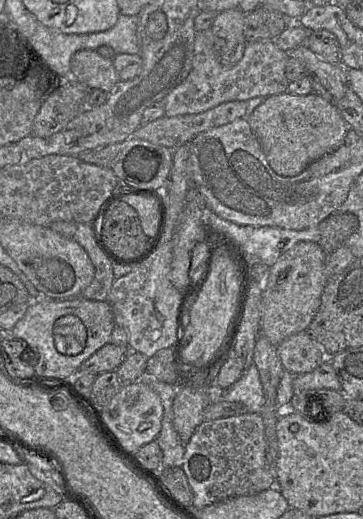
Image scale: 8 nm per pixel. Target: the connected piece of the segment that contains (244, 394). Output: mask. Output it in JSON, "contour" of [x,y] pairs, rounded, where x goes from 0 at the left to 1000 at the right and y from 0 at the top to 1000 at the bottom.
{"contour":[[[694,701],[667,724],[628,750],[617,750],[609,773],[667,776],[683,796],[719,798],[730,763],[713,715]]]}

